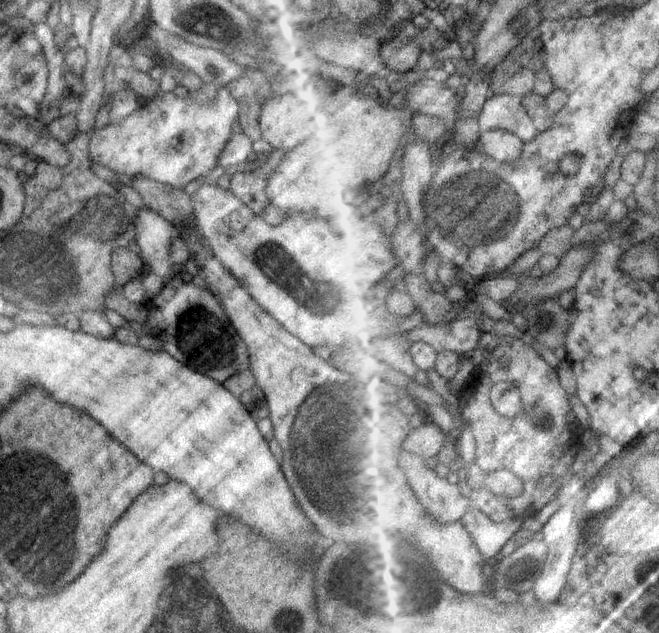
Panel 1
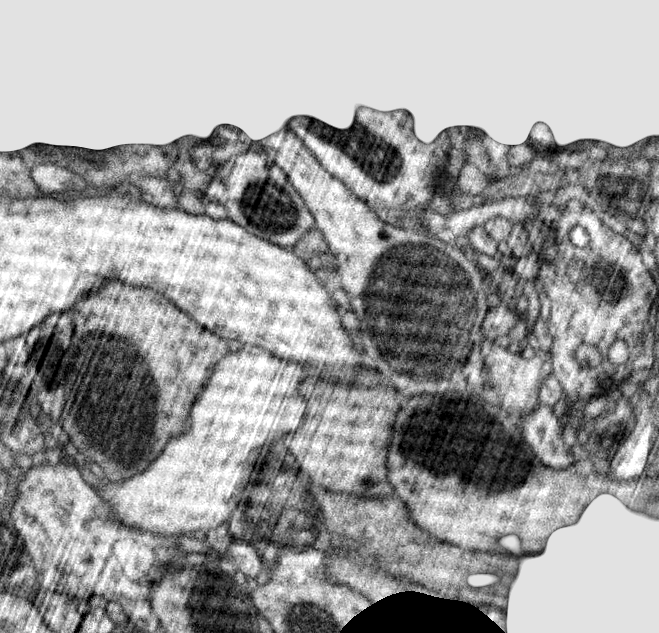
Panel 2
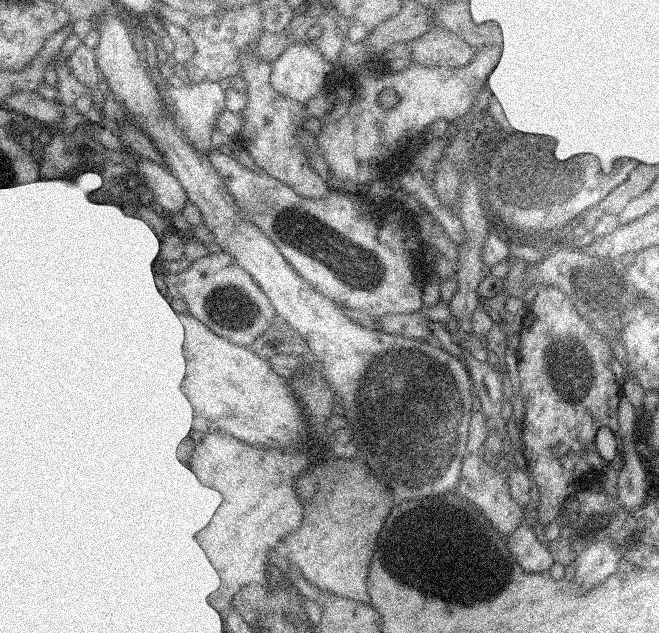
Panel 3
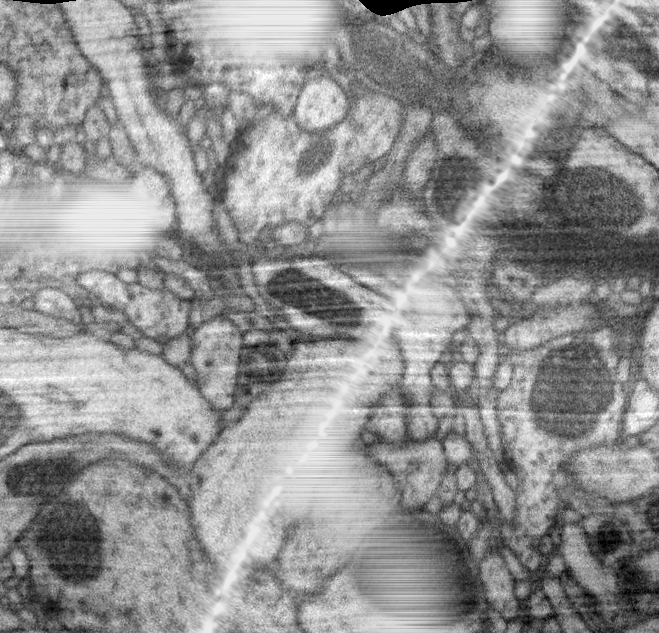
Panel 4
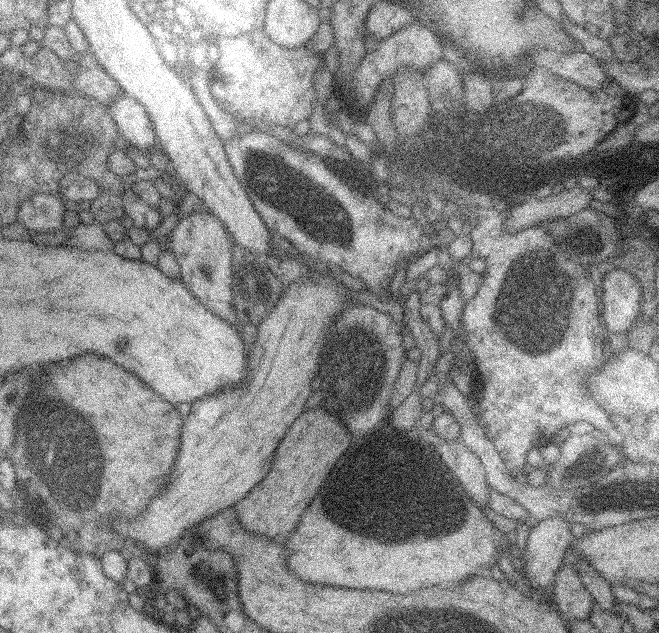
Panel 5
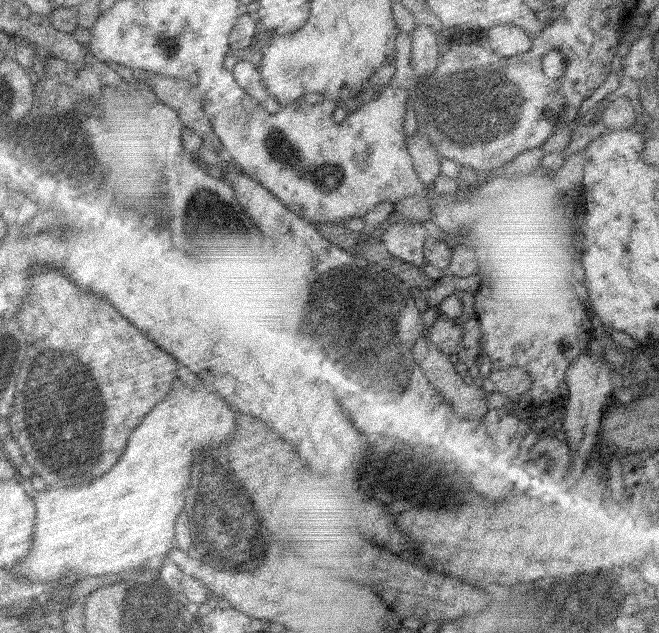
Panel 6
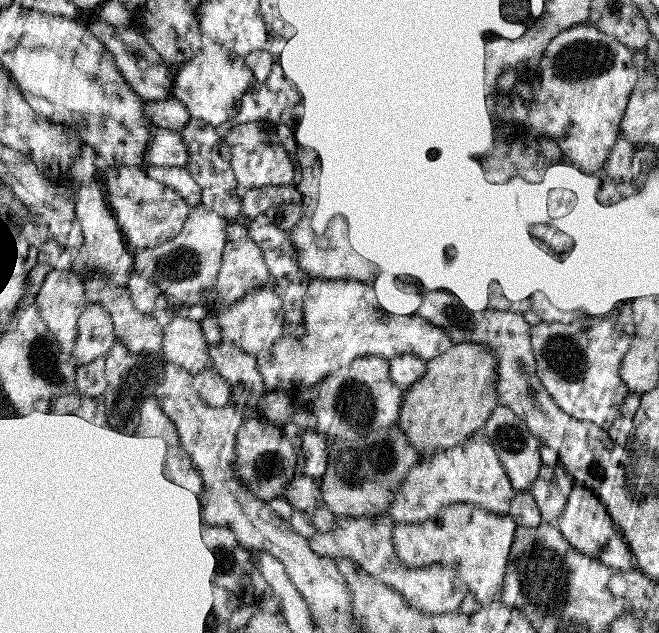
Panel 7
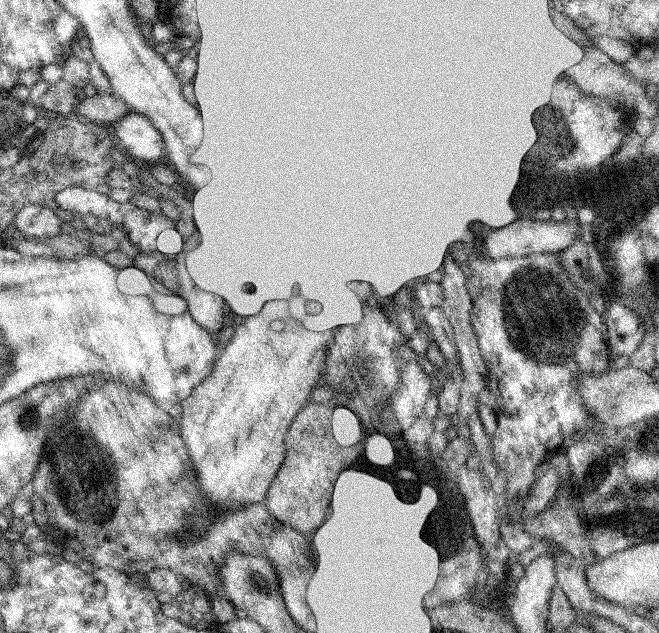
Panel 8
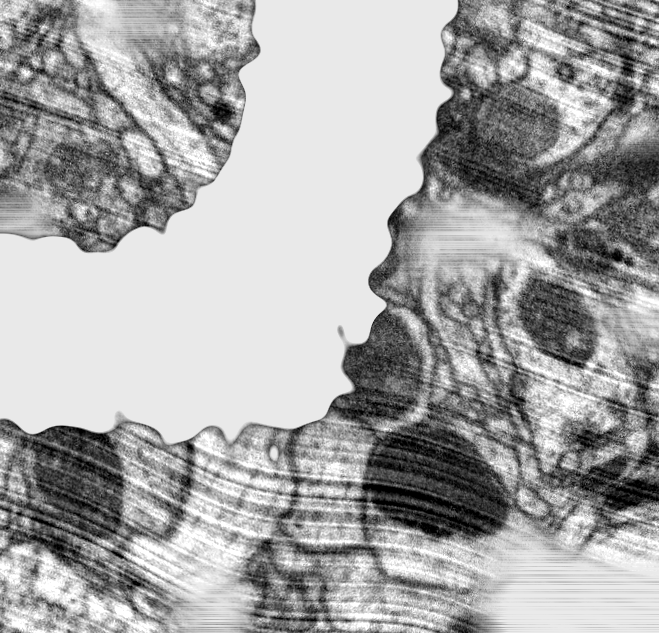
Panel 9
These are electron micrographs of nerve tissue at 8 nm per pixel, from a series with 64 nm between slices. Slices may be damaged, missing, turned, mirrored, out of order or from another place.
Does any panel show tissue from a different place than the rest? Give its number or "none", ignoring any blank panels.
7

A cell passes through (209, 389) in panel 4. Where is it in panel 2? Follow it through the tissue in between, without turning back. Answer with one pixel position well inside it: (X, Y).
(257, 197)

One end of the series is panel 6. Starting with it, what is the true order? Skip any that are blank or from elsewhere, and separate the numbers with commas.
6, 1, 2, 3, 9, 5, 8, 4

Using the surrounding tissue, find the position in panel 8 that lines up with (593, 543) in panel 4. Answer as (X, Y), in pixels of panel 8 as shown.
(582, 472)

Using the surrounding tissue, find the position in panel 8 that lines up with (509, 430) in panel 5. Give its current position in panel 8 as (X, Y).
(521, 447)

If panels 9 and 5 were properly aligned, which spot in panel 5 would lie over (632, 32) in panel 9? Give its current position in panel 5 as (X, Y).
(637, 58)

